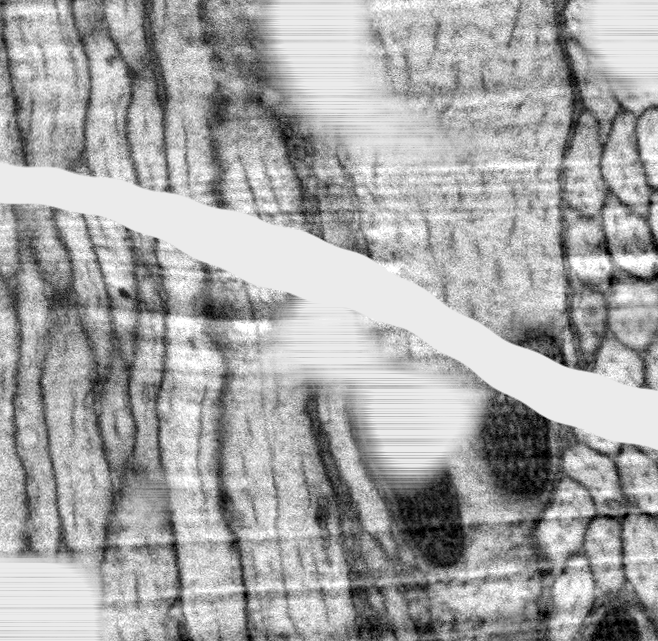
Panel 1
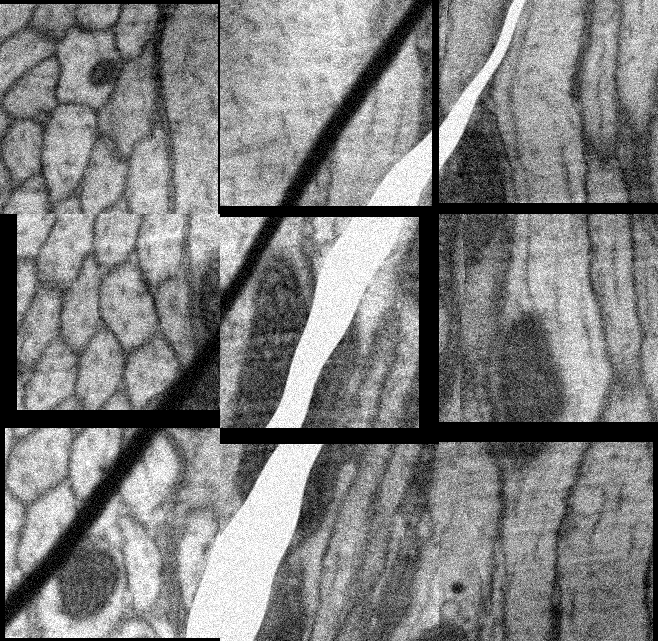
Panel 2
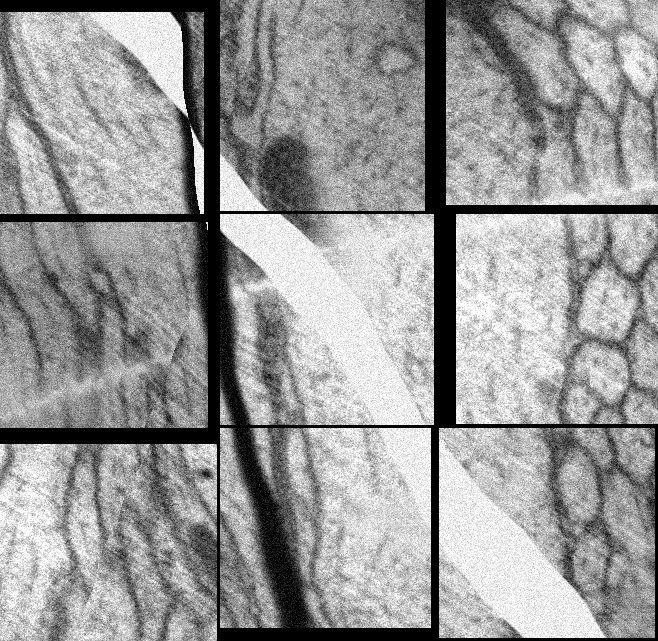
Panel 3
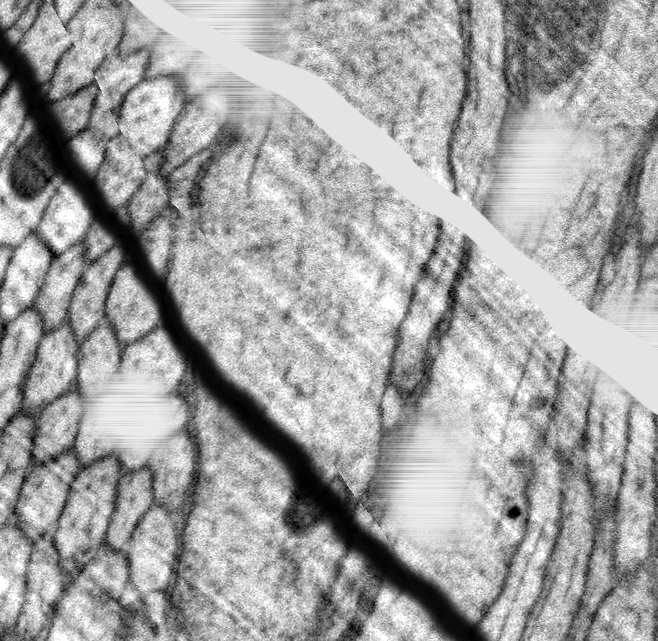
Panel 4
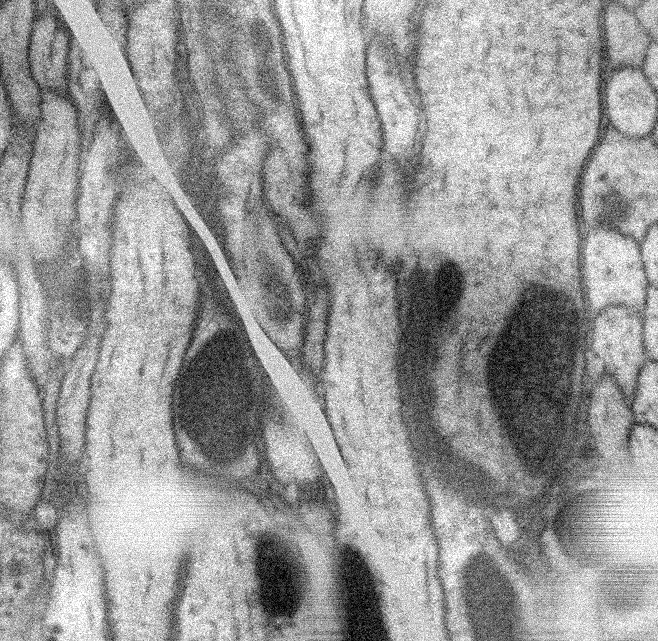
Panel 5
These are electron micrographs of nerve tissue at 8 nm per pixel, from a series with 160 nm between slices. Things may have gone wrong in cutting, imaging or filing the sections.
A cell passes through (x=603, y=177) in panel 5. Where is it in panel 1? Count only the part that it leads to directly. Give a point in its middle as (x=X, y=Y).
(x=588, y=71)

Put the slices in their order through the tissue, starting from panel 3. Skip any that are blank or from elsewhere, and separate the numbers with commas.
3, 4, 1, 2, 5

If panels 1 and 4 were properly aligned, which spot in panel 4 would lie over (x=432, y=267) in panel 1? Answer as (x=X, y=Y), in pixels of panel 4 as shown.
(x=321, y=348)

